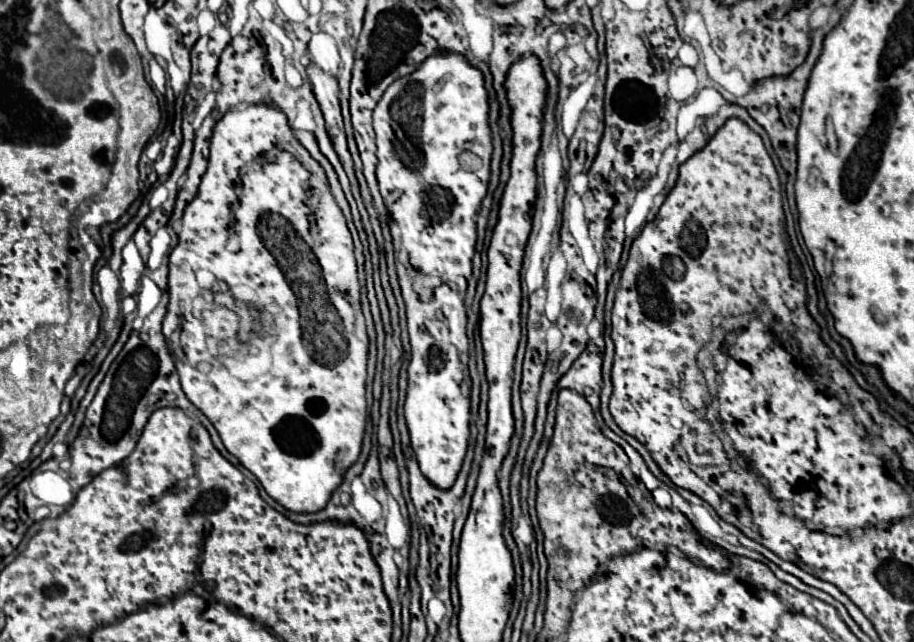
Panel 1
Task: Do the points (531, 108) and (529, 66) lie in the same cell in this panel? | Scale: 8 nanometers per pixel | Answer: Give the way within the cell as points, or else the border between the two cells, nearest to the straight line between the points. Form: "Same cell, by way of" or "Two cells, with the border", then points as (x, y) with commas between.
Same cell, by way of (533, 87)

